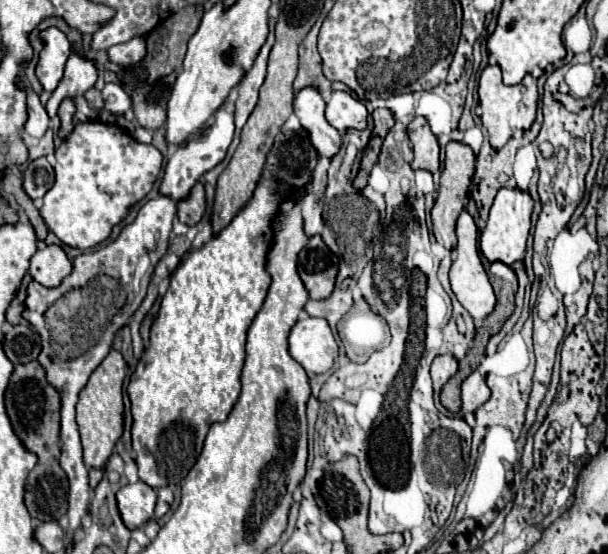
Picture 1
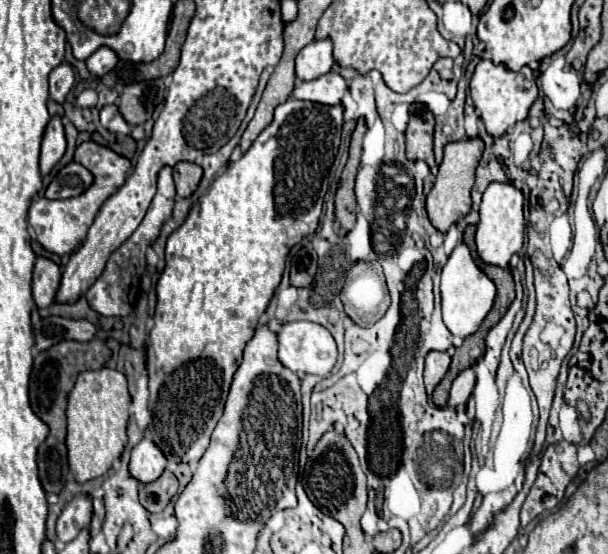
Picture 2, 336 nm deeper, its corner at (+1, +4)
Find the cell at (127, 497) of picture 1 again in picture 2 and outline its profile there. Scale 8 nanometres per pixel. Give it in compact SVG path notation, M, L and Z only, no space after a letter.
M143 436L143 440L131 452L129 470L137 480L153 482L165 470L165 454L151 438Z

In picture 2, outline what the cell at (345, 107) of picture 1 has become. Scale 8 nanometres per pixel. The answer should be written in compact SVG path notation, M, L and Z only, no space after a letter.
M327 72L309 82L297 82L291 96L319 104L339 104L347 90L347 82L337 72Z

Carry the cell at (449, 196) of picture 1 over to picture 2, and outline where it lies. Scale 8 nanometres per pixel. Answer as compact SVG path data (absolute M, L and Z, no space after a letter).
M469 138L451 142L445 146L445 156L439 166L439 172L435 176L435 184L431 192L427 194L427 214L431 224L439 232L447 232L449 226L453 226L457 220L465 218L471 210L471 186L475 182L475 168L483 154L483 140L481 138Z

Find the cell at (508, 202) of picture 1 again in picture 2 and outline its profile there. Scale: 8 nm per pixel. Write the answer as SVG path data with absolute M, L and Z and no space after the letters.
M491 182L487 190L483 192L483 200L479 206L479 224L477 224L477 252L483 262L507 268L513 254L517 254L523 246L523 232L525 232L525 220L523 220L523 194L513 184L501 184Z

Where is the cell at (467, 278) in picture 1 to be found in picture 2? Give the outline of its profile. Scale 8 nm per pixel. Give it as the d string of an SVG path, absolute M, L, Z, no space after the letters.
M465 244L457 246L441 272L441 308L447 330L457 338L471 336L491 310L493 298L495 298L495 284L475 266L469 248Z

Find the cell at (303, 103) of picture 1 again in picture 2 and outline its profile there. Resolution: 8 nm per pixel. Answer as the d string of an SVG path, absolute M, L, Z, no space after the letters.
M329 38L313 40L297 54L297 78L299 80L315 80L323 76L333 66L333 44Z

